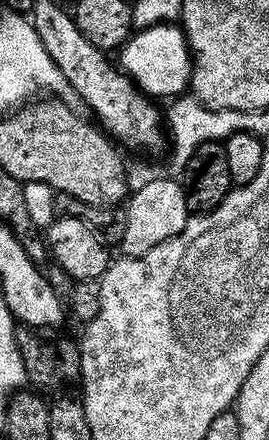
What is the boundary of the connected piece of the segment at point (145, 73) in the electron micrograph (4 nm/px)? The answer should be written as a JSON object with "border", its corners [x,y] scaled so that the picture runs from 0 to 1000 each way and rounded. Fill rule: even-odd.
{"border":[[[606,55],[506,68],[442,116],[439,141],[461,166],[569,225],[639,227],[703,202],[714,127],[699,120],[699,93],[665,57]]]}

